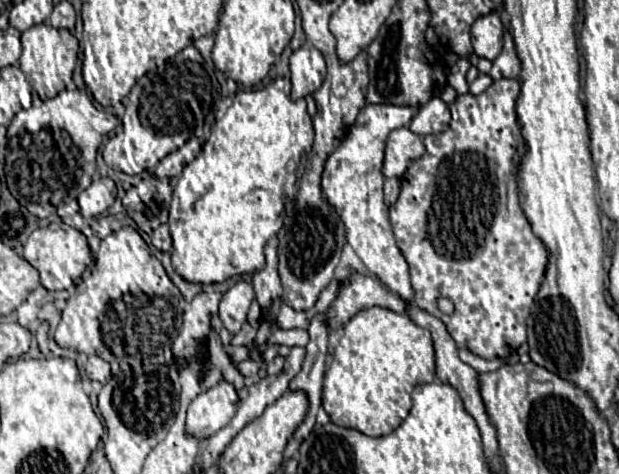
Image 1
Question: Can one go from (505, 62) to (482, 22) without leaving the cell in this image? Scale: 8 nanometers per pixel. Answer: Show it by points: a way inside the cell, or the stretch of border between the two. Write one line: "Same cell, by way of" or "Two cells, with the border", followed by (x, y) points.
Two cells, with the border (492, 61), (494, 61), (494, 59), (496, 59), (496, 57), (498, 57), (498, 55), (502, 52), (503, 36), (504, 33), (508, 30)

